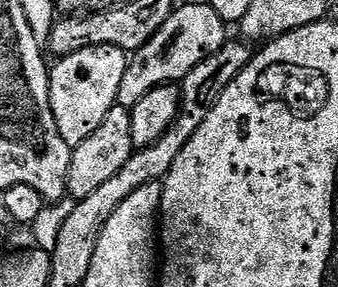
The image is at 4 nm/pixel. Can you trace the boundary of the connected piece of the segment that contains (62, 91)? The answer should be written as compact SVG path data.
M112 45L85 47L61 56L58 64L50 67L50 100L60 137L71 149L80 145L104 125L104 117L116 106L120 93L120 80L124 78L124 69L128 62L127 52Z

